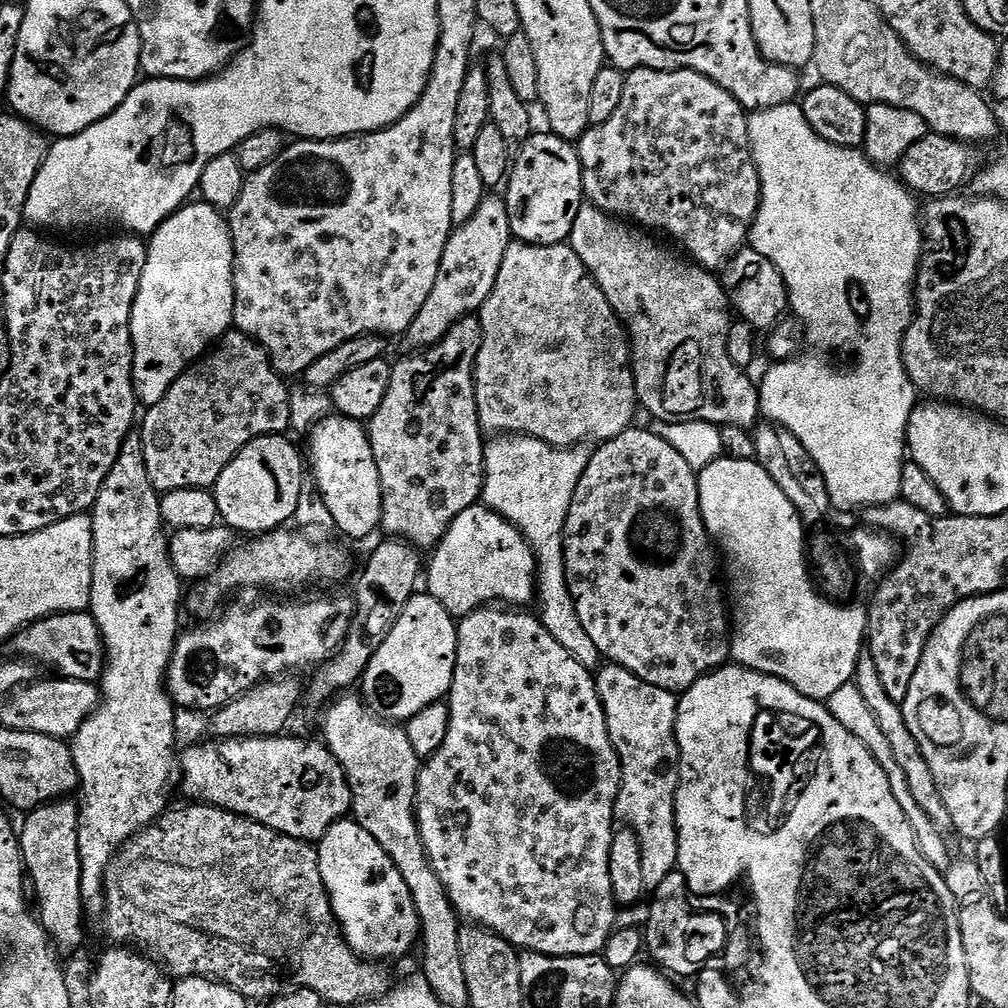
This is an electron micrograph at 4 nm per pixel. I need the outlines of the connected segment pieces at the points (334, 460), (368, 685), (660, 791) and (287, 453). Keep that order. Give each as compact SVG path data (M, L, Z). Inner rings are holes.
M329 414L312 428L310 438L312 438L312 460L310 456L310 468L311 471L312 468L314 470L314 476L316 478L316 481L314 481L315 485L321 495L324 496L326 507L330 510L335 523L335 529L337 531L340 530L342 535L349 536L352 540L366 539L367 536L375 530L375 528L379 529L381 527L380 519L384 513L384 503L382 502L382 494L384 491L382 490L382 482L380 481L380 475L378 474L378 462L374 458L374 450L370 446L370 438L368 437L367 427L365 427L365 425L359 420L351 420L350 418L346 418L345 416L339 414Z
M417 594L406 602L398 622L370 658L362 677L363 699L380 719L407 722L418 710L441 703L452 691L458 654L456 625L457 621L438 598Z
M611 662L605 663L603 667L595 673L595 678L598 698L602 702L604 713L608 719L608 733L610 734L612 746L616 751L616 757L620 763L620 789L618 790L618 798L616 799L616 820L619 821L623 827L629 828L641 842L643 881L648 890L655 890L658 886L662 886L662 882L666 882L666 878L671 872L677 871L678 830L676 829L676 786L678 783L680 762L680 748L676 745L676 710L678 707L678 696L677 693L667 692L658 686L650 686L650 682L642 682L642 678L630 674L630 670L626 670L622 666Z
M287 435L263 436L250 442L222 470L215 486L220 519L227 527L240 532L263 534L291 521L298 510L299 495L306 487L306 460L288 441Z

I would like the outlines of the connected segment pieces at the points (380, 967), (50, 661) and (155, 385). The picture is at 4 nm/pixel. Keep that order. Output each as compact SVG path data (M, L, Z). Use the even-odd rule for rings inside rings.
M199 802L191 805L193 808L184 808L181 812L172 812L173 810L165 811L164 815L160 819L155 820L144 831L139 832L137 836L132 836L131 839L124 844L121 848L121 853L118 857L118 868L120 864L120 892L122 898L118 900L109 899L104 905L104 914L102 917L102 923L104 928L108 931L108 936L113 945L116 946L135 946L139 951L147 954L151 959L155 960L157 964L163 966L173 977L183 978L186 976L207 976L209 978L215 978L222 984L228 984L234 990L238 990L249 1001L255 1002L255 1000L265 1000L265 1002L271 1002L276 999L277 996L285 996L287 992L297 992L300 988L310 988L322 997L329 1005L332 1004L356 1004L359 1005L365 1000L378 1000L382 996L387 996L394 987L394 981L392 976L387 972L385 965L380 962L373 962L367 958L361 958L357 956L356 951L351 948L350 945L344 941L344 937L340 930L340 925L336 923L336 915L332 912L331 899L328 897L326 886L323 884L322 874L319 872L319 854L317 849L313 847L309 841L295 840L289 836L283 836L281 832L275 832L270 830L266 826L262 826L257 820L251 820L245 816L239 816L233 812L227 812L225 808L214 808L206 804Z
M88 610L54 614L28 624L12 637L11 648L13 657L30 660L37 666L45 664L48 668L57 668L60 671L57 673L66 680L96 682L104 675L106 667L104 639Z
M189 202L179 208L170 218L166 218L166 222L162 222L162 226L158 226L158 230L153 232L147 241L147 245L146 270L142 270L140 292L136 296L136 305L132 311L132 381L137 401L141 405L151 406L162 402L162 398L166 398L166 390L174 386L176 379L184 373L184 369L195 364L233 327L236 319L236 282L234 279L236 255L232 245L232 230L225 213L203 202Z

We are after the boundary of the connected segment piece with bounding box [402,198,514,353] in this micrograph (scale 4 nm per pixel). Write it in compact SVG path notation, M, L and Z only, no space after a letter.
M486 198L471 219L453 231L442 254L438 282L434 282L434 290L430 290L430 298L426 306L422 306L418 318L414 318L403 333L402 341L409 353L439 344L459 320L479 313L498 282L498 270L502 270L506 250L513 240L508 205L503 199Z

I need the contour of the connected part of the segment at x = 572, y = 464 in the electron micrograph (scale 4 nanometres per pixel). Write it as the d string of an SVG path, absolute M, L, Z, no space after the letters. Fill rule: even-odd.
M500 434L484 449L484 490L483 503L499 516L505 516L519 530L536 556L536 575L538 577L538 619L544 629L558 642L566 646L582 666L589 670L601 667L602 657L598 646L574 610L572 595L566 582L564 565L564 527L570 514L570 502L586 466L590 462L593 449L588 446L575 448L555 448L533 436L514 436Z

